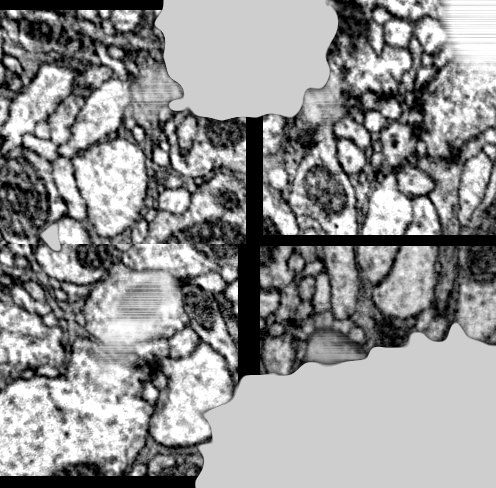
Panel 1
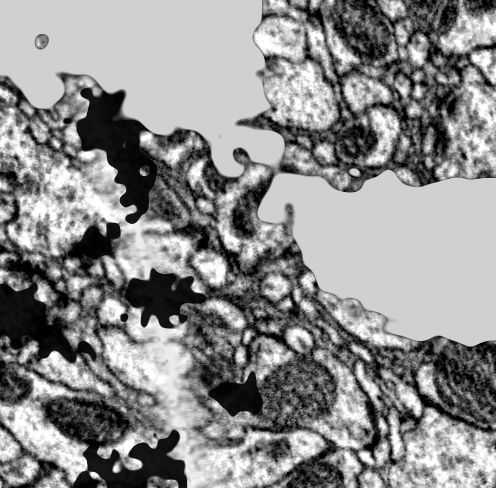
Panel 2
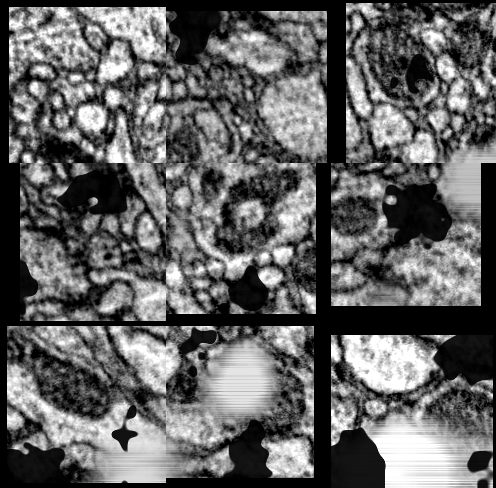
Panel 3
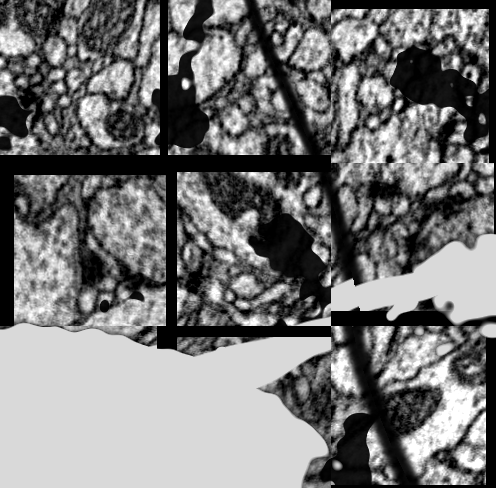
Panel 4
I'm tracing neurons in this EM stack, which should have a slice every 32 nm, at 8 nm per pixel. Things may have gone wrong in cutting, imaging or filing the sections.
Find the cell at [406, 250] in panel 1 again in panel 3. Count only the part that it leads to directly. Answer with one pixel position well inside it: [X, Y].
[165, 370]

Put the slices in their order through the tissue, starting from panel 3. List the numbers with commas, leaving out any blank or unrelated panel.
3, 1, 4, 2

